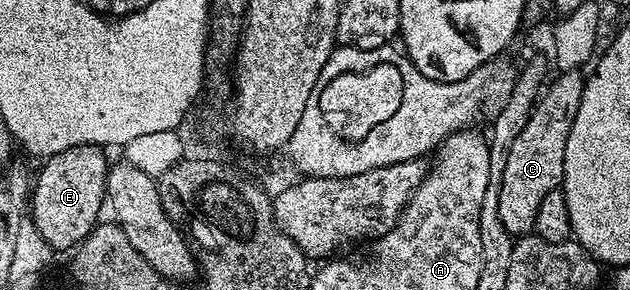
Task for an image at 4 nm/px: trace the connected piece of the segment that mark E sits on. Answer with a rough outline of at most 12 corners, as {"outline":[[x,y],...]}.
{"outline":[[108,152],[46,156],[29,215],[47,246],[78,248],[100,222]]}

